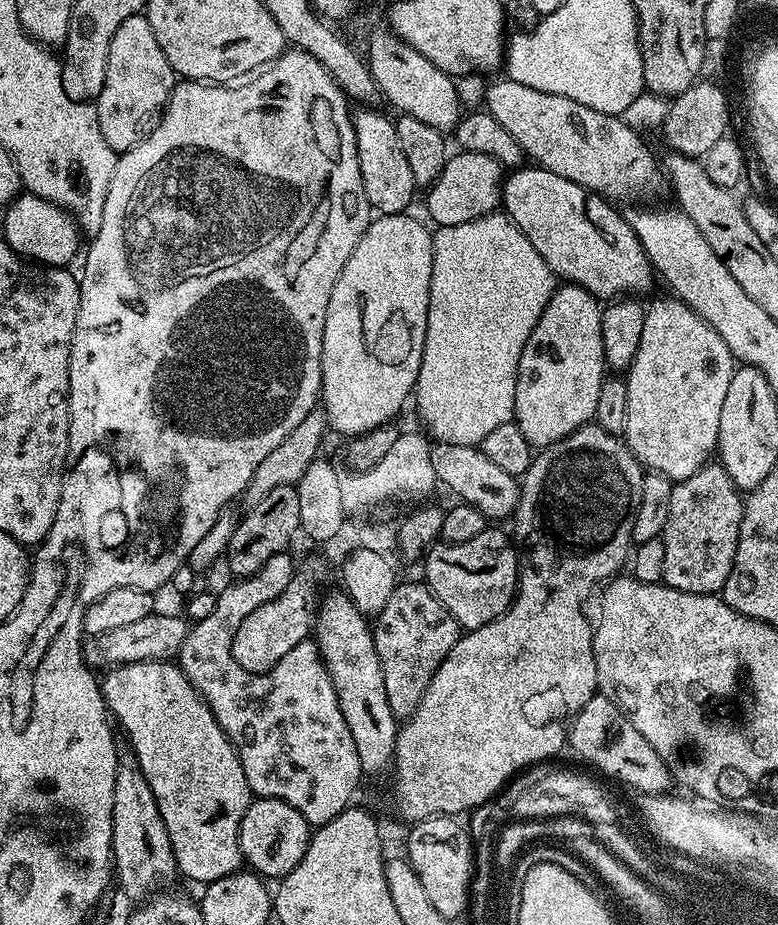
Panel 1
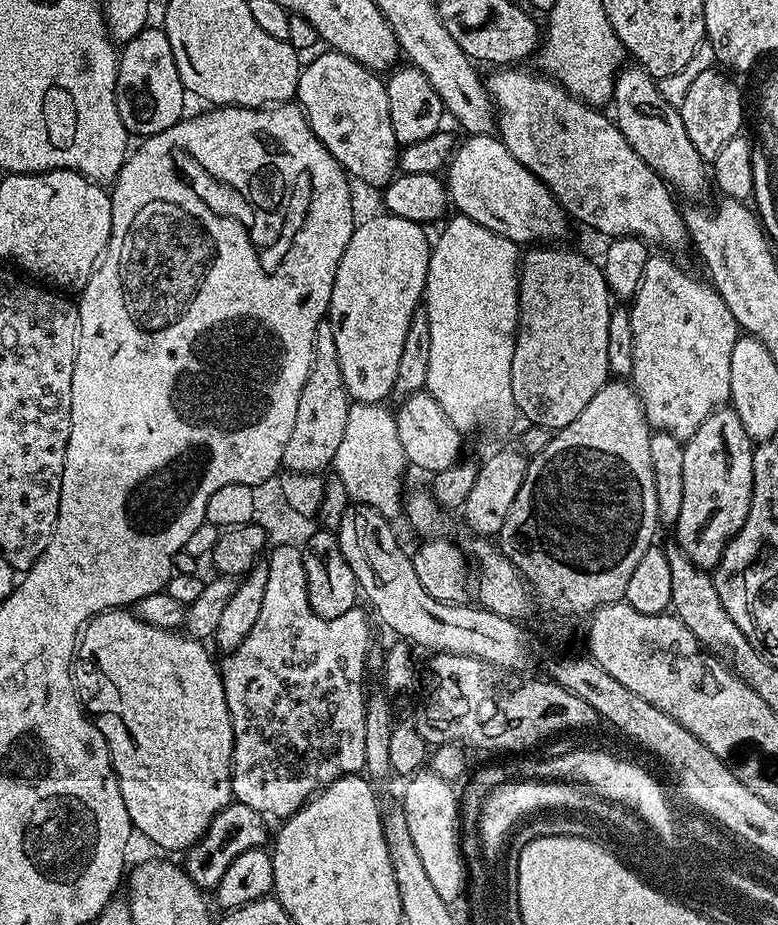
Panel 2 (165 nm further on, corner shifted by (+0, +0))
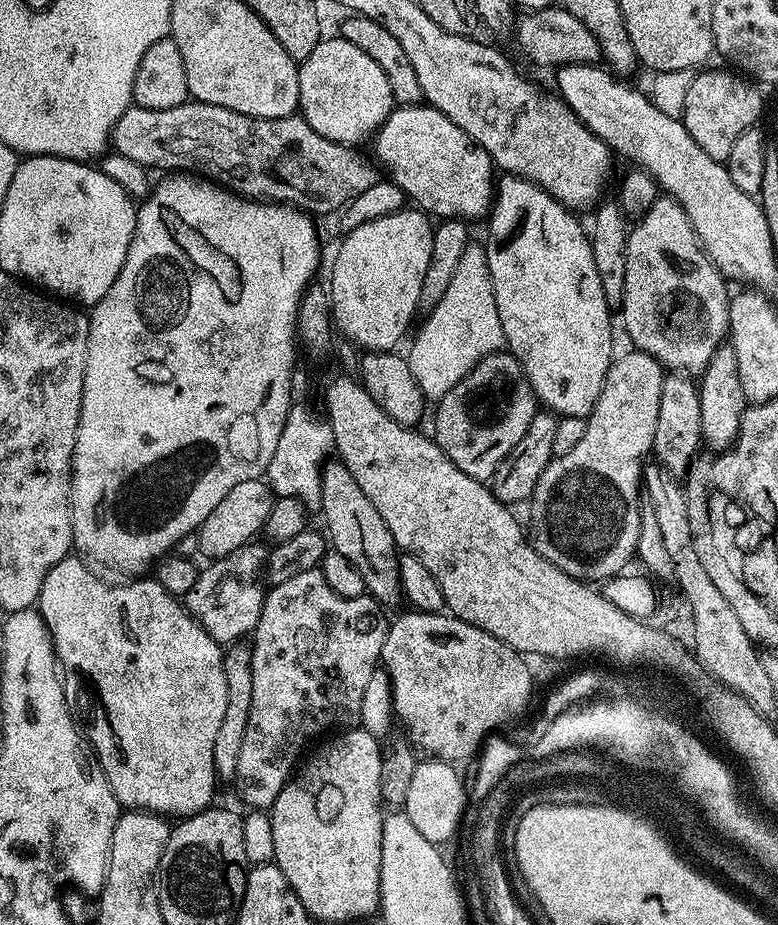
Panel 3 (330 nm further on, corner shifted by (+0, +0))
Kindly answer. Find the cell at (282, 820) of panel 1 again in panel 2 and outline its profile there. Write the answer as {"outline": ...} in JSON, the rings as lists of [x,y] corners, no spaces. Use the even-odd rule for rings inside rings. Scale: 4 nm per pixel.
{"outline":[[[235,802],[226,805],[210,822],[206,834],[193,848],[188,849],[182,860],[184,871],[200,889],[211,889],[214,878],[226,874],[230,862],[234,862],[234,858],[238,858],[238,854],[246,854],[246,850],[262,848],[269,843],[268,824],[269,821],[263,814],[258,810],[250,810],[250,806],[242,806]]]}

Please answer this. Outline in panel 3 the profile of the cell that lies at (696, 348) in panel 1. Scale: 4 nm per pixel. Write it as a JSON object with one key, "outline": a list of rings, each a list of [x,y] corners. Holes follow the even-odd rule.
{"outline":[[[661,195],[650,206],[645,216],[631,225],[626,246],[626,290],[624,291],[624,328],[641,352],[650,354],[665,370],[699,374],[710,362],[714,350],[725,343],[729,335],[728,306],[729,285],[711,258],[704,253],[704,247],[696,236],[686,210],[671,196]]]}

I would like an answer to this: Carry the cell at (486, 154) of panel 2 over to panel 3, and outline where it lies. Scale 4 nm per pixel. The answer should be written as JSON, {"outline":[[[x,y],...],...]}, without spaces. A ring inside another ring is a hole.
{"outline":[[[423,103],[393,107],[384,124],[376,129],[375,140],[375,163],[383,169],[387,179],[393,180],[403,190],[405,197],[419,211],[432,218],[455,218],[465,222],[473,222],[472,220],[478,219],[479,216],[484,218],[489,215],[494,203],[492,160],[486,154],[486,150],[482,150],[482,146],[475,144],[461,128],[454,126],[454,122],[450,122],[450,118],[446,118],[446,114],[442,114],[437,108],[425,106]]]}

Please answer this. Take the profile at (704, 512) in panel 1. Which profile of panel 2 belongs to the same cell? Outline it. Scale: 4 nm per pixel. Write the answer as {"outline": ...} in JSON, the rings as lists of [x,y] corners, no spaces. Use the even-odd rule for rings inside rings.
{"outline":[[[731,406],[716,409],[702,422],[696,433],[684,444],[682,454],[682,511],[674,525],[676,531],[675,547],[688,556],[696,568],[715,569],[722,558],[726,546],[740,533],[740,527],[750,514],[752,501],[752,454],[754,441],[746,434],[742,418]]]}

